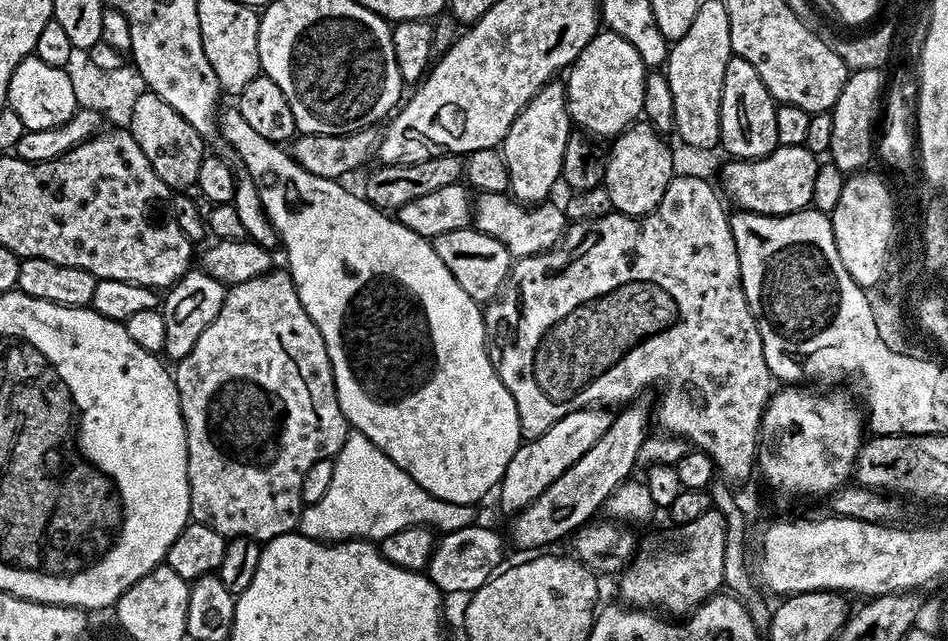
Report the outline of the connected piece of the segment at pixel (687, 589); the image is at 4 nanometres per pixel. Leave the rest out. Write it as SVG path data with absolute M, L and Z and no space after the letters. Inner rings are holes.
M711 508L701 518L679 525L674 531L674 542L664 542L656 550L653 550L652 543L648 542L645 546L643 543L643 549L619 575L619 599L629 607L666 610L686 616L723 589L727 532L725 516Z

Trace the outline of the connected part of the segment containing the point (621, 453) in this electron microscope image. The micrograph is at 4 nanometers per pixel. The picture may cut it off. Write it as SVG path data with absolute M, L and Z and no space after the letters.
M632 402L621 407L613 415L610 430L606 430L606 434L602 434L602 438L598 438L598 442L594 442L594 446L590 446L590 450L586 450L586 454L582 454L582 458L578 458L578 462L574 462L574 466L570 466L570 470L566 470L555 482L546 486L546 490L542 490L542 494L538 494L538 498L534 498L534 502L530 502L530 506L526 506L511 517L512 540L518 547L544 550L547 549L544 548L547 544L552 544L555 540L562 539L563 536L571 537L577 528L584 527L595 517L592 515L599 508L601 511L607 505L610 494L614 494L618 485L625 483L635 473L632 471L637 471L638 450L641 449L644 440L650 435L648 408L640 403Z

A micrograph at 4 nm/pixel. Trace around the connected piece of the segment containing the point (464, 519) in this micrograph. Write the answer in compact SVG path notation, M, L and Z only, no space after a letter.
M353 431L334 457L334 478L322 502L309 504L301 511L298 531L311 540L339 542L366 540L379 542L406 526L425 525L437 533L453 532L470 526L477 519L477 509L470 504L446 502L434 498L406 470L402 470L370 438Z

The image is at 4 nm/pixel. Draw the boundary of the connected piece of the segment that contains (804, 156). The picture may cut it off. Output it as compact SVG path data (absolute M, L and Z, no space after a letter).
M804 145L778 146L761 160L732 158L727 162L729 164L724 168L722 192L729 201L732 199L736 203L737 209L757 212L763 216L785 216L791 212L802 212L811 205L818 156Z

